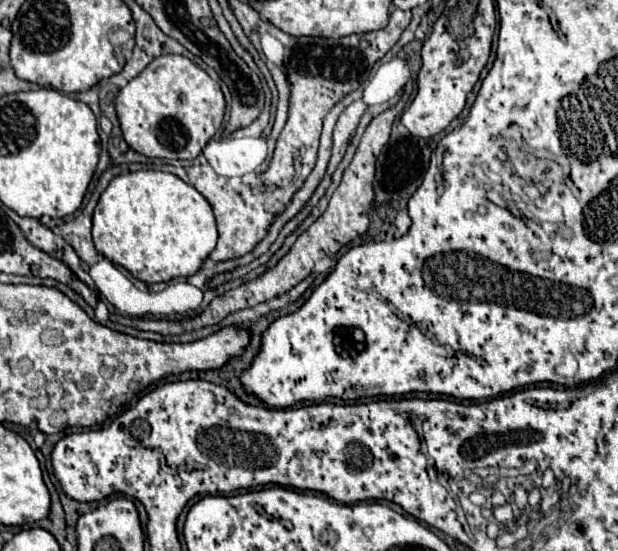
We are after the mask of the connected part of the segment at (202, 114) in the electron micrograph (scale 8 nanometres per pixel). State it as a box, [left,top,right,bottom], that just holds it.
[116,55,224,159]

